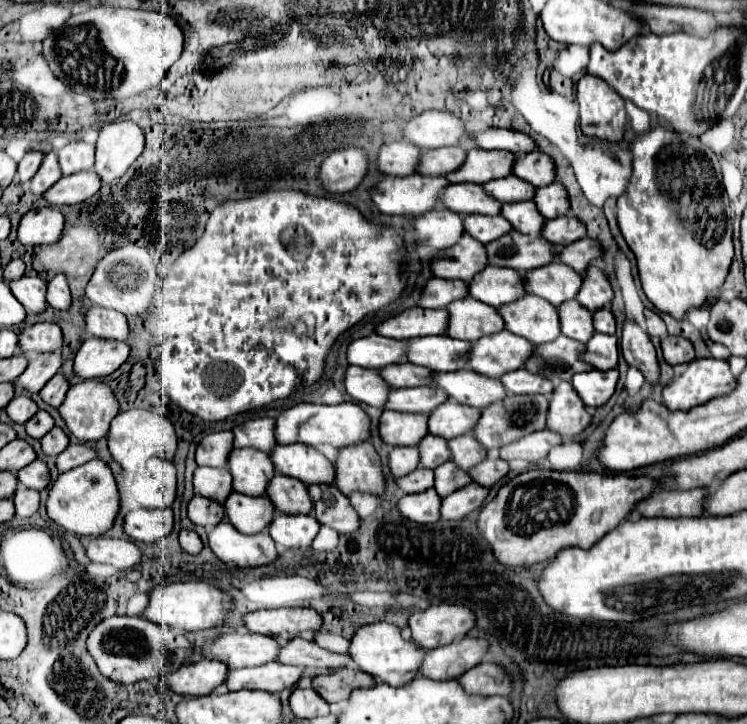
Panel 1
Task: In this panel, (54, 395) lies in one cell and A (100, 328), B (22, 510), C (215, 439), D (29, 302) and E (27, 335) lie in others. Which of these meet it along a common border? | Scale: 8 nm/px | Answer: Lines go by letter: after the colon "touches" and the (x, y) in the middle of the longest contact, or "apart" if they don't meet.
A: apart
B: apart
C: apart
D: apart
E: apart

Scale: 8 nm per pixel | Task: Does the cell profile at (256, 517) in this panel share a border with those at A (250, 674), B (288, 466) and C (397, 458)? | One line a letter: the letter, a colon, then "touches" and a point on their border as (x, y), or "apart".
A: apart
B: apart
C: apart

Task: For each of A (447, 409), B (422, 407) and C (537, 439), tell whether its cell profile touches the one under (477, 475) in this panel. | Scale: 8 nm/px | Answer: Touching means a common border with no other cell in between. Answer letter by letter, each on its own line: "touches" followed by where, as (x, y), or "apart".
A: apart
B: apart
C: touches (503, 459)

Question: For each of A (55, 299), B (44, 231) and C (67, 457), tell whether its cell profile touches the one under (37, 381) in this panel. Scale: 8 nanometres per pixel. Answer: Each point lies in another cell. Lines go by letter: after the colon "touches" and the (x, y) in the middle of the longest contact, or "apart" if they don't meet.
A: apart
B: apart
C: apart

